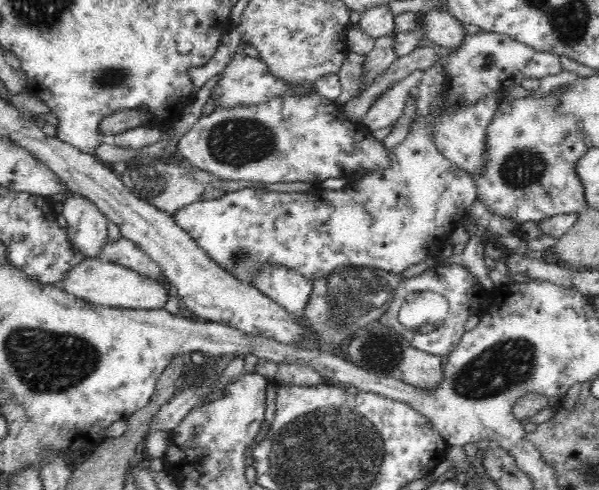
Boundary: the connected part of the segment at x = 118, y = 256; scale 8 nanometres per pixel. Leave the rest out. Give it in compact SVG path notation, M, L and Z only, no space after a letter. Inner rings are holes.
M121 238L117 242L108 242L101 248L99 258L137 271L145 278L161 280L168 284L162 276L161 267L146 252L143 252L132 241Z

